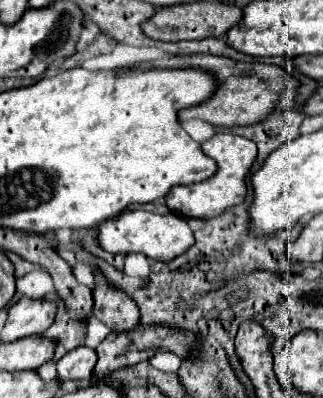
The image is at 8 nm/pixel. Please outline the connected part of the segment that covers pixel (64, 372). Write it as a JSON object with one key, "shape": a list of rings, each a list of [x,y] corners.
{"shape":[[[79,346],[71,352],[67,352],[59,362],[57,362],[57,372],[63,382],[75,380],[75,378],[85,378],[89,380],[93,374],[93,366],[97,362],[97,354],[93,348]]]}

